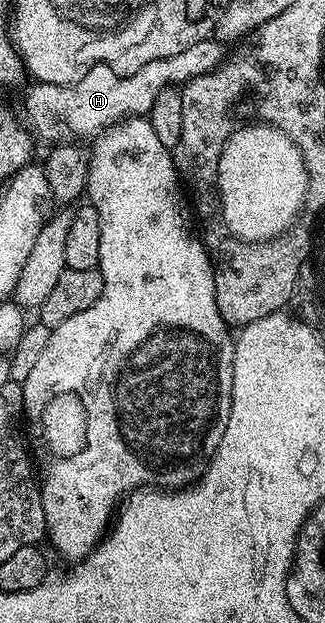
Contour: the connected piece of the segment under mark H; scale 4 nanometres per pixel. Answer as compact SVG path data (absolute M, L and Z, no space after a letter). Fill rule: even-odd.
M218 40L210 41L192 44L184 48L184 52L176 52L176 56L164 56L164 60L152 60L152 64L144 64L144 68L131 74L120 75L110 66L96 64L88 68L88 72L84 72L80 81L73 82L70 86L34 82L26 94L25 125L39 139L42 137L46 144L62 144L73 139L70 138L73 134L90 140L127 118L149 115L150 102L156 100L165 86L181 87L196 76L204 76L222 65L223 43Z

